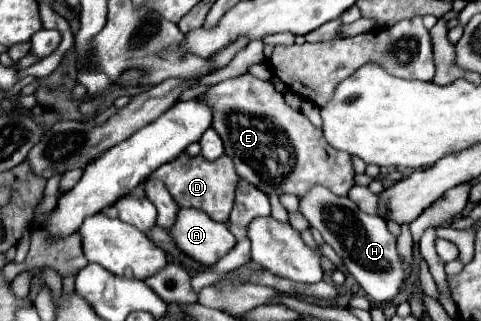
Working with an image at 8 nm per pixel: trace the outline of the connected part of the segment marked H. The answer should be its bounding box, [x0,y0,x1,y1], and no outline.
[299,186,407,302]

